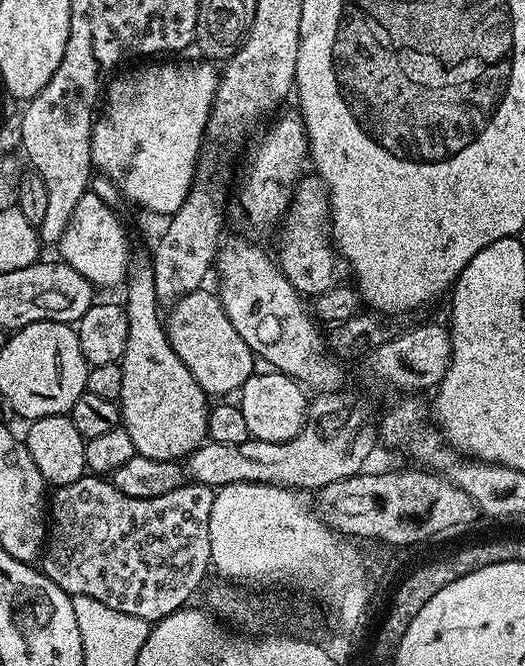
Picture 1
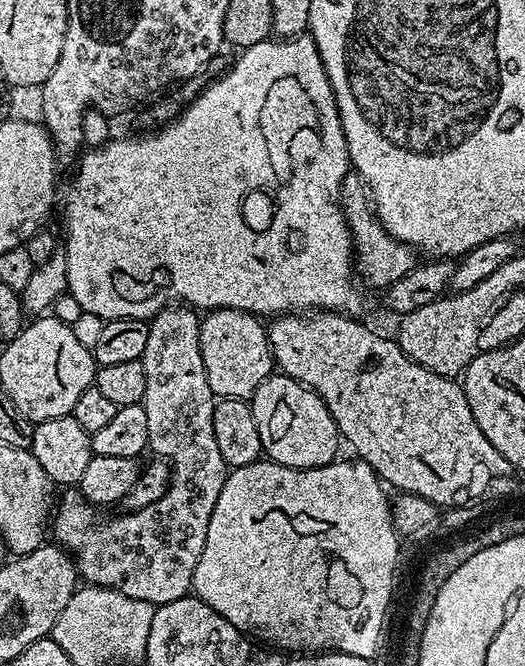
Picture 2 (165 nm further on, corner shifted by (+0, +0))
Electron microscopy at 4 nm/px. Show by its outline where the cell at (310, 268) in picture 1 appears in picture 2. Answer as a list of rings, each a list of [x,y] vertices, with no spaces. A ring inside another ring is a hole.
[[[349,170],[344,179],[342,207],[344,221],[348,223],[348,229],[352,232],[354,272],[361,281],[364,279],[372,288],[387,290],[391,284],[398,282],[398,278],[410,274],[410,270],[416,268],[417,253],[410,245],[402,243],[385,230],[382,222],[376,217],[374,201],[368,185],[352,170]]]

